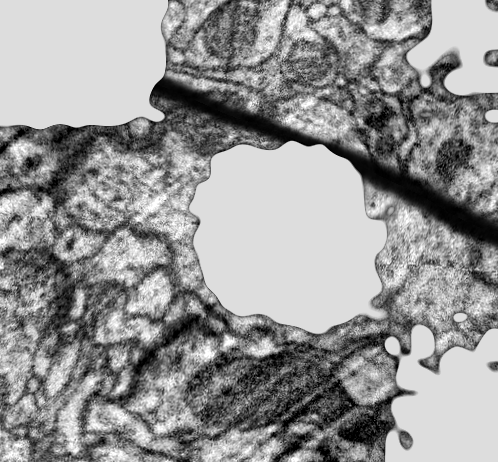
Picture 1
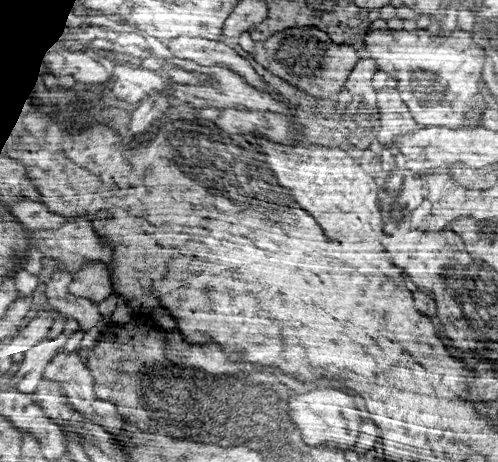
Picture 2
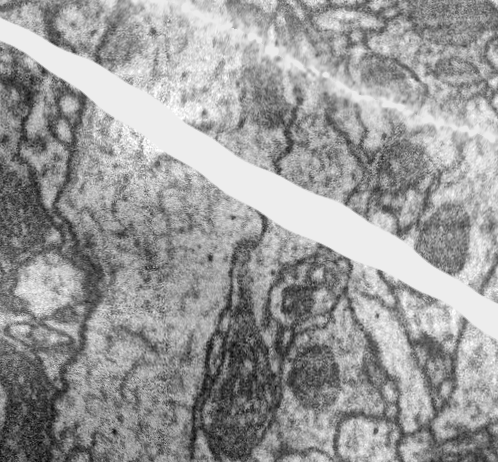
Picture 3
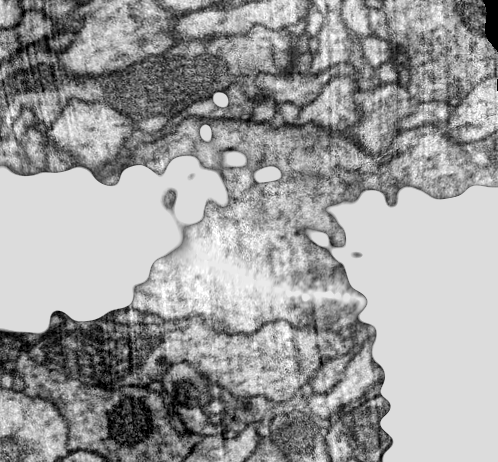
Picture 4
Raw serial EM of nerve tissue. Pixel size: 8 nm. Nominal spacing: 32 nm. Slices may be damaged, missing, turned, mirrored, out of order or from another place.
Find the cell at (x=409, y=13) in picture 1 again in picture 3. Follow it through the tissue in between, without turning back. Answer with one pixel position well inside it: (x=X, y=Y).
(x=460, y=233)

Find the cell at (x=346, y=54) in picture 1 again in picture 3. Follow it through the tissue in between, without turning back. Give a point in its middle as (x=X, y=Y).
(x=409, y=207)

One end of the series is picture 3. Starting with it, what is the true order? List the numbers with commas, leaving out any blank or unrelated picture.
3, 4, 2, 1

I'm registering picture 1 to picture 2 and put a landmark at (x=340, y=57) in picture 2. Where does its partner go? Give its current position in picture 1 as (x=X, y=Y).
(x=268, y=13)

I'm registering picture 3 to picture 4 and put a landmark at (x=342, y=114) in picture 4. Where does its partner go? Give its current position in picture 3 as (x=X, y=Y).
(x=99, y=20)

